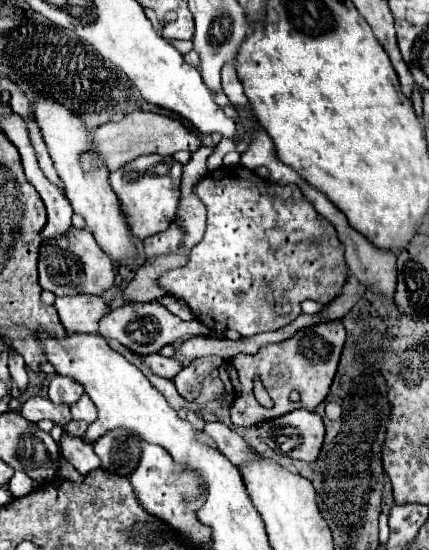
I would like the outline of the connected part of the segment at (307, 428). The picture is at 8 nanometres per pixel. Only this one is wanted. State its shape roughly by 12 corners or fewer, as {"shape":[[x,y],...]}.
{"shape":[[294,410],[262,422],[260,438],[280,456],[314,462],[322,416]]}

